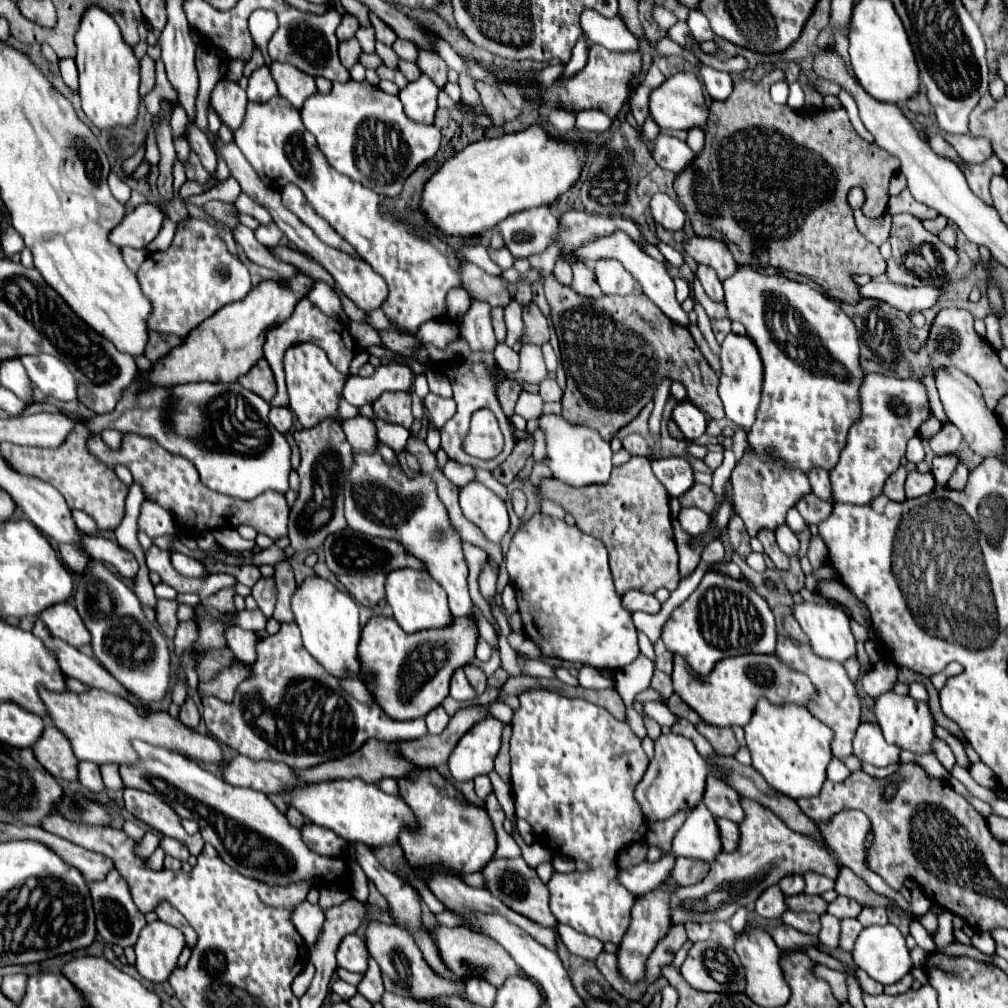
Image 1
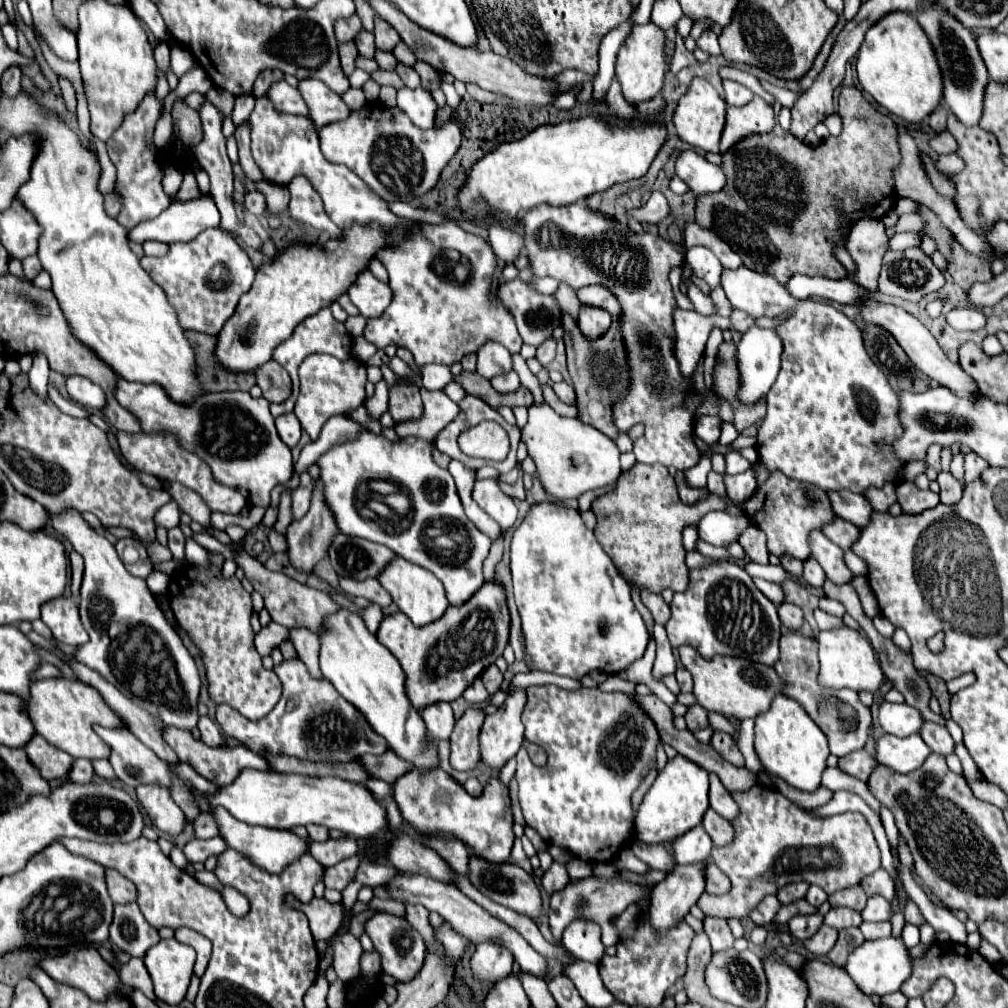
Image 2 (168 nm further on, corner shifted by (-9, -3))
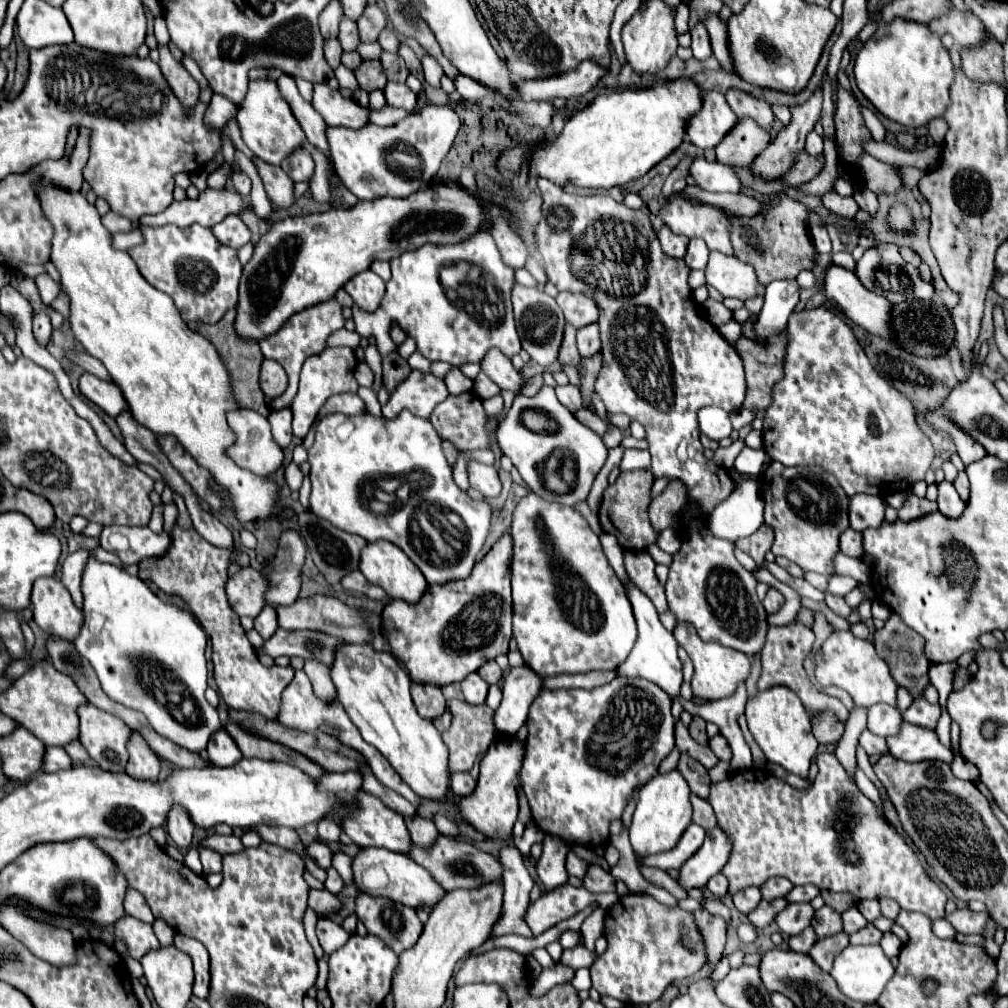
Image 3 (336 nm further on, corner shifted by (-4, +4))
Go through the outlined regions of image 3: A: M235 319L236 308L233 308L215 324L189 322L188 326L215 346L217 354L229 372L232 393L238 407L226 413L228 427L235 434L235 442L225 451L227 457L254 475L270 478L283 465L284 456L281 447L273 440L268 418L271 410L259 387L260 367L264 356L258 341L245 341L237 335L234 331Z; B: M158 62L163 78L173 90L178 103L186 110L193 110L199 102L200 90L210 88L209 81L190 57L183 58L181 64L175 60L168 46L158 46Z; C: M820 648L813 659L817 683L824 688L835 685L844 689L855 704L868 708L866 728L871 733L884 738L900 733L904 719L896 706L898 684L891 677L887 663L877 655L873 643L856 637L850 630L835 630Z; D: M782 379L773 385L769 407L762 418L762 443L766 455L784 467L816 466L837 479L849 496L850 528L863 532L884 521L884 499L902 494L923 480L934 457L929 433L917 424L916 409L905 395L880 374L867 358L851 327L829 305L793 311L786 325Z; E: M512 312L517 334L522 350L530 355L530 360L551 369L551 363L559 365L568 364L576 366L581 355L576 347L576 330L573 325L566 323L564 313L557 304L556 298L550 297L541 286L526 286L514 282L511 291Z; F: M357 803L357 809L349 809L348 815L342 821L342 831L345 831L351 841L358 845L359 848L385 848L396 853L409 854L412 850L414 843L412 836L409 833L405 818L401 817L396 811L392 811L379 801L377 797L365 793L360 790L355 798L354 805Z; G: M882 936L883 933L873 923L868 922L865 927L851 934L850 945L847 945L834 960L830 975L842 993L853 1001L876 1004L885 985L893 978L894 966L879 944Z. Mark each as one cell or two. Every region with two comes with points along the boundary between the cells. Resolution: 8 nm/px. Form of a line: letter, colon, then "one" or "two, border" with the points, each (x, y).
A: two, border (238, 406), (252, 407), (267, 416)
B: two, border (181, 63), (191, 76), (200, 89)
C: two, border (895, 706), (885, 702), (877, 702), (868, 708)
D: two, border (849, 496), (861, 492), (874, 494), (883, 500)
E: two, border (566, 323), (563, 326), (557, 362)
F: one
G: two, border (850, 944), (864, 944), (878, 944)

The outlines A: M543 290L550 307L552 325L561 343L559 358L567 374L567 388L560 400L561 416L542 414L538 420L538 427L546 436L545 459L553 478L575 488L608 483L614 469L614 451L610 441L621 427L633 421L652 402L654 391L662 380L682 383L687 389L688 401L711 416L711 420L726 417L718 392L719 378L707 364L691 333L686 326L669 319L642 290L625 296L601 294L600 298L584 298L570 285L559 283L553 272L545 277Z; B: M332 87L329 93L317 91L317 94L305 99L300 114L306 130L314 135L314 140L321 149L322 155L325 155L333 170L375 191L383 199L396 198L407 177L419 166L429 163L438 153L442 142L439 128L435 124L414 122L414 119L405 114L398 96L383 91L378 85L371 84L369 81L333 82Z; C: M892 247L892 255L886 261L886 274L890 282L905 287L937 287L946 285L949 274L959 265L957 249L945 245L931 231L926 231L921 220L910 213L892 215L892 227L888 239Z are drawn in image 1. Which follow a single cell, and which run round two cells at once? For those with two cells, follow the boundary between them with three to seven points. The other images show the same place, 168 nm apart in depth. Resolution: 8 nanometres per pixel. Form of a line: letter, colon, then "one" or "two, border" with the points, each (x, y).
A: two, border (561, 416), (570, 423), (583, 425), (595, 430), (609, 442)
B: one
C: one

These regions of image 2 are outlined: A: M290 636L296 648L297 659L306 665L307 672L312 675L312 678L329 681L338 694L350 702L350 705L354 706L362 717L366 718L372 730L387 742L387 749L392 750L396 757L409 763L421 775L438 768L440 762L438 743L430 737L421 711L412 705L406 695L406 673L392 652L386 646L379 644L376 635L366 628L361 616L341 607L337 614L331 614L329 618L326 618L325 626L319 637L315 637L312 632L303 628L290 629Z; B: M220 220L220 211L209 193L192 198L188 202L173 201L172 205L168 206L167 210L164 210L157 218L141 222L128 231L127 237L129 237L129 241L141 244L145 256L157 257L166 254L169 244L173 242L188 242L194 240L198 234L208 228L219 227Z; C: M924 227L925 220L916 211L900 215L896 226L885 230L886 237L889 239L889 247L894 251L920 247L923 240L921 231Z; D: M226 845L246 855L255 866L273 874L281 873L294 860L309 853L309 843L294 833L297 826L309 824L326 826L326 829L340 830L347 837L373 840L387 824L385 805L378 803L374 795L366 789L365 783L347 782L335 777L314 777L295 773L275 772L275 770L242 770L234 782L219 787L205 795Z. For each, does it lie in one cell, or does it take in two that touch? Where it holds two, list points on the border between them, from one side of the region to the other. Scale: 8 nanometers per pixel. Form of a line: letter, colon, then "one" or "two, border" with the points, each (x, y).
A: two, border (319, 637), (318, 667), (323, 678)
B: two, border (141, 244), (146, 240), (155, 240), (168, 245)
C: two, border (920, 231), (898, 232), (889, 239)
D: two, border (212, 810), (222, 806), (238, 820), (250, 825), (291, 831)

